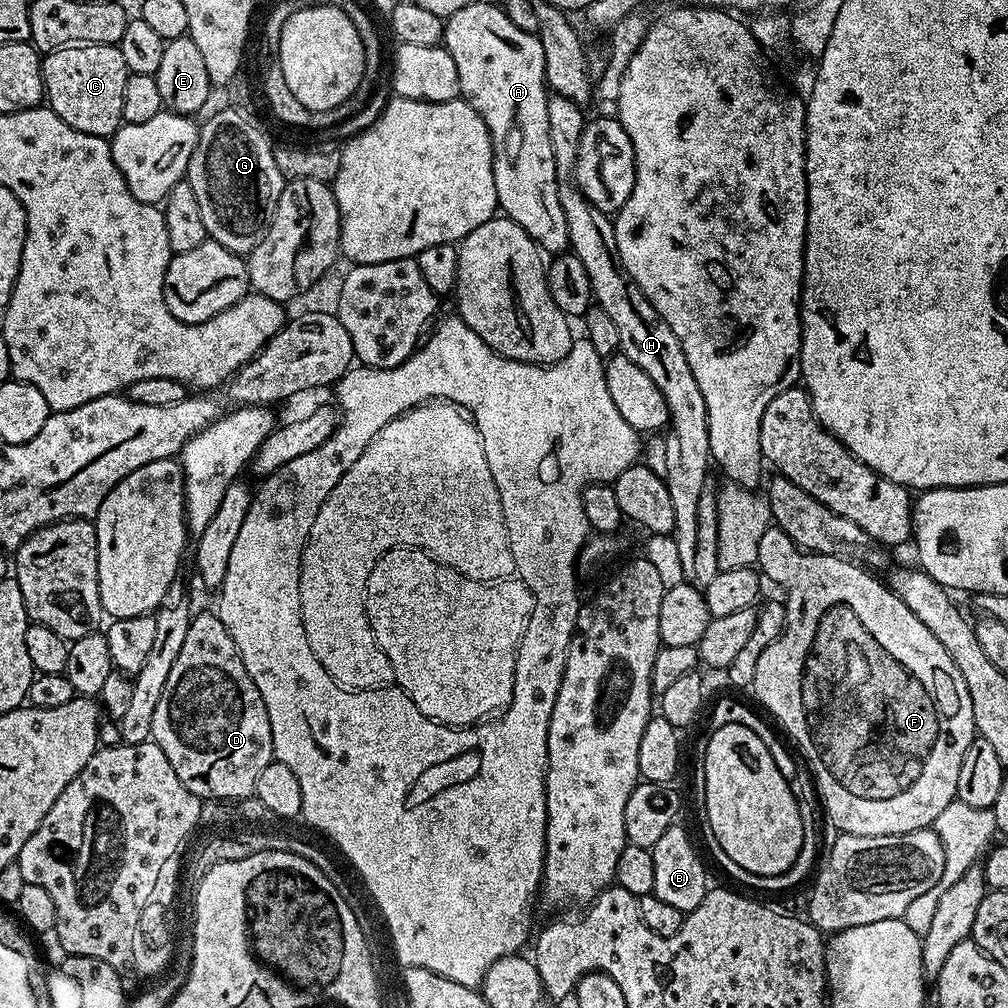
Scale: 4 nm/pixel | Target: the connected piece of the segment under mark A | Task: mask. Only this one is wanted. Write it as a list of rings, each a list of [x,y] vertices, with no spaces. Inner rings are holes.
[[[473,2],[453,16],[447,17],[444,26],[443,47],[458,66],[460,91],[463,99],[486,122],[492,139],[492,169],[494,190],[499,211],[513,220],[536,243],[541,253],[564,254],[569,251],[566,234],[566,214],[558,202],[561,181],[556,175],[554,150],[550,150],[550,118],[546,118],[549,89],[544,79],[544,55],[539,35],[518,30],[499,3]]]

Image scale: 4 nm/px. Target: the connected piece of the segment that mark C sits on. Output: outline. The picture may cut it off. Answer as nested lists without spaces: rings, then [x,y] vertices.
[[[78,44],[65,46],[49,51],[42,60],[42,88],[46,93],[47,107],[62,118],[74,130],[85,132],[91,136],[111,137],[120,127],[124,115],[122,114],[122,98],[126,94],[126,82],[129,70],[122,59],[119,47],[114,44]]]

